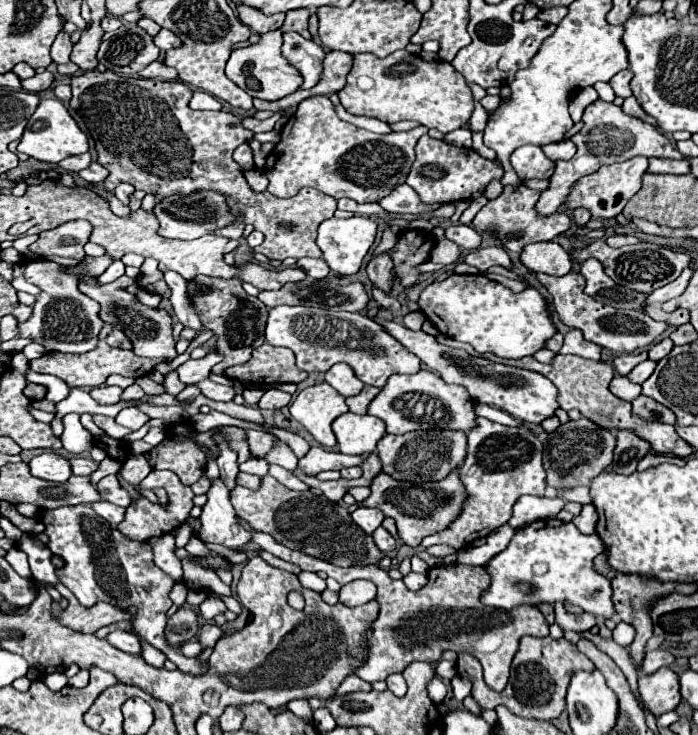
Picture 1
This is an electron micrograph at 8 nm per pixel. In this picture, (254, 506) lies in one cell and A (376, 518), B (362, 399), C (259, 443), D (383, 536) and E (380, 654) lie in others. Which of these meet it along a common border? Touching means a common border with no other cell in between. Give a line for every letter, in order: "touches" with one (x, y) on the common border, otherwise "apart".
A: touches (358, 526)
B: apart
C: apart
D: touches (376, 546)
E: touches (300, 550)

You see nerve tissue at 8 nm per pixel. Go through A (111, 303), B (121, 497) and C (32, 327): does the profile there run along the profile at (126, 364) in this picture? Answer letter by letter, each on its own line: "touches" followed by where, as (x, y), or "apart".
A: touches (145, 357)
B: apart
C: touches (75, 353)

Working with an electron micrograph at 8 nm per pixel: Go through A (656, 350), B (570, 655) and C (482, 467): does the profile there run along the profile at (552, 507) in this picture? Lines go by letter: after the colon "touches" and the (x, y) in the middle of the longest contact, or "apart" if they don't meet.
A: apart
B: apart
C: touches (520, 498)

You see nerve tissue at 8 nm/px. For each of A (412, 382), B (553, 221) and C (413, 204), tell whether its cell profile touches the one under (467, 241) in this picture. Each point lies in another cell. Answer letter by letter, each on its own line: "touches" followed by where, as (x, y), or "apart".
A: apart
B: touches (475, 229)
C: apart

